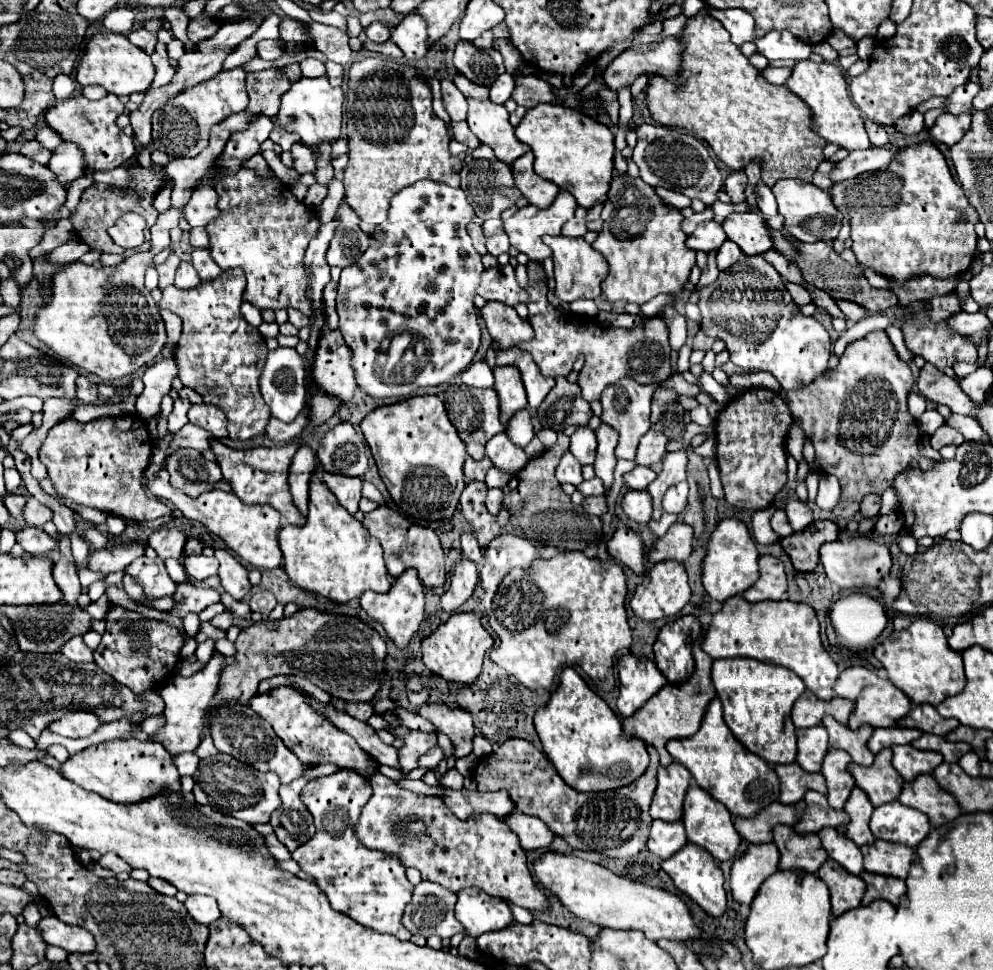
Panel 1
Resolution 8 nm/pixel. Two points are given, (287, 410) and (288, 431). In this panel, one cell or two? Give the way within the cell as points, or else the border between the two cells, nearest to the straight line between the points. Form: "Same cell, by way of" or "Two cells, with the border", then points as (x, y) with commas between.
Two cells, with the border (271, 417), (291, 423), (306, 409)

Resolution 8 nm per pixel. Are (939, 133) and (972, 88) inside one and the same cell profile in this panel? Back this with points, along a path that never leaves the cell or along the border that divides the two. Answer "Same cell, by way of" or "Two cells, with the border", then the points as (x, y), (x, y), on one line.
Two cells, with the border (945, 112), (951, 113), (952, 115), (960, 115), (960, 113), (964, 113), (965, 110), (973, 110)

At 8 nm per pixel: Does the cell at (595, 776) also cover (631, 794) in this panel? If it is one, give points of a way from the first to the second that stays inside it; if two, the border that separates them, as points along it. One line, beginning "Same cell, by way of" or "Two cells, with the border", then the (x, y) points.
Two cells, with the border (543, 751), (551, 761), (551, 764), (556, 768), (558, 775), (572, 789), (589, 793), (619, 789), (639, 779), (646, 772), (649, 765), (647, 746)

